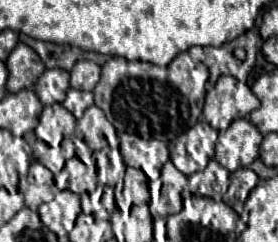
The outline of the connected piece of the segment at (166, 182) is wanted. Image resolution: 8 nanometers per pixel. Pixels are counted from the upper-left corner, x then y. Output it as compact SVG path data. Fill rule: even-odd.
M168 160L162 168L162 194L168 198L168 204L172 208L172 212L180 212L182 210L182 190L188 182L188 178L174 168L174 164Z

